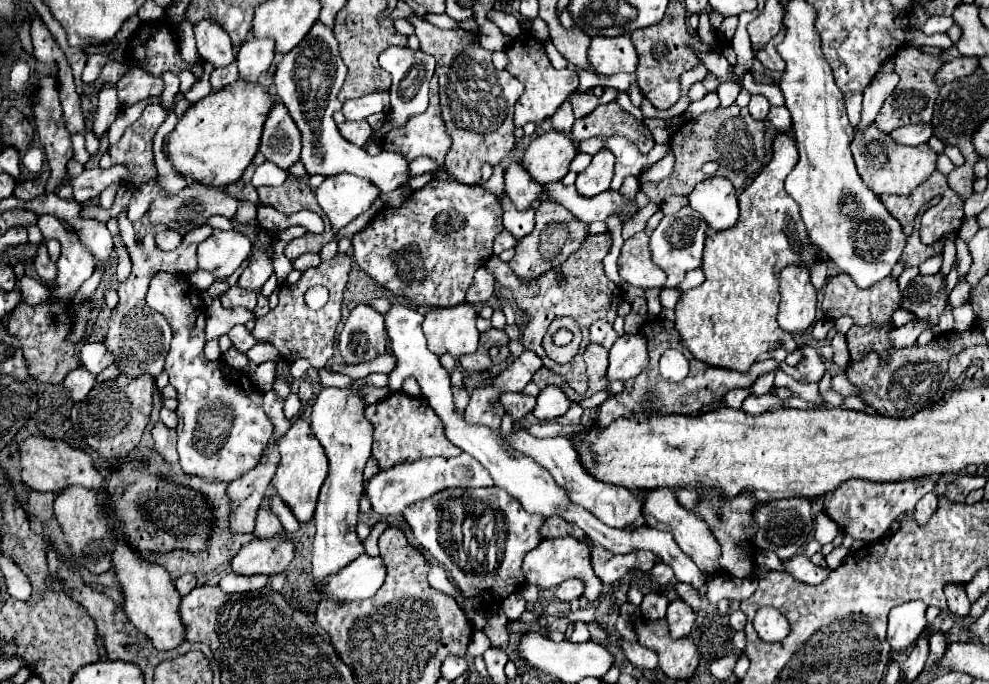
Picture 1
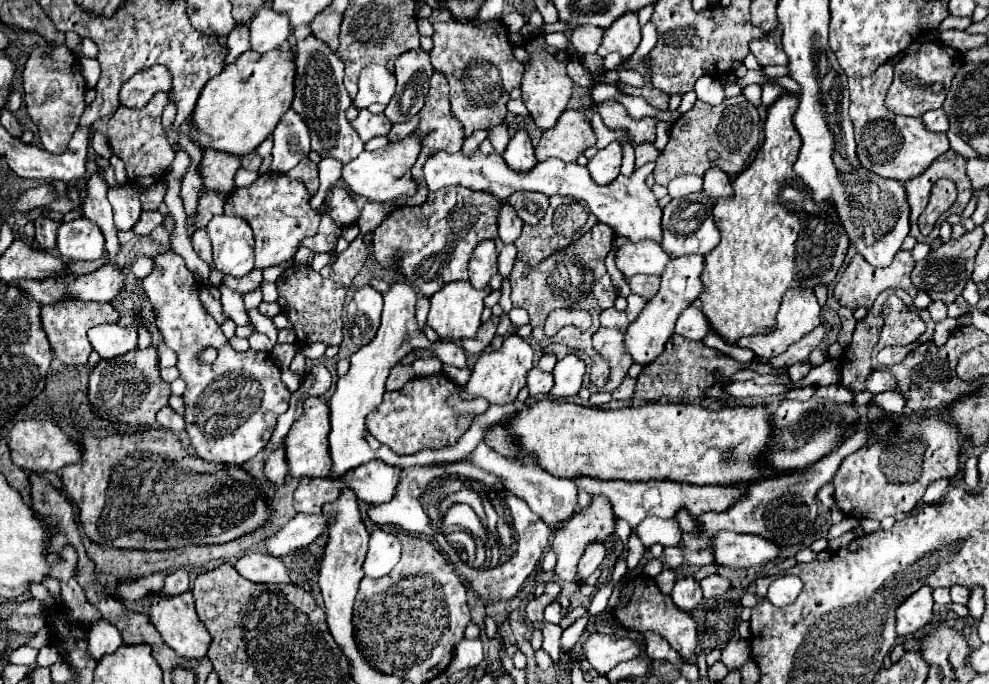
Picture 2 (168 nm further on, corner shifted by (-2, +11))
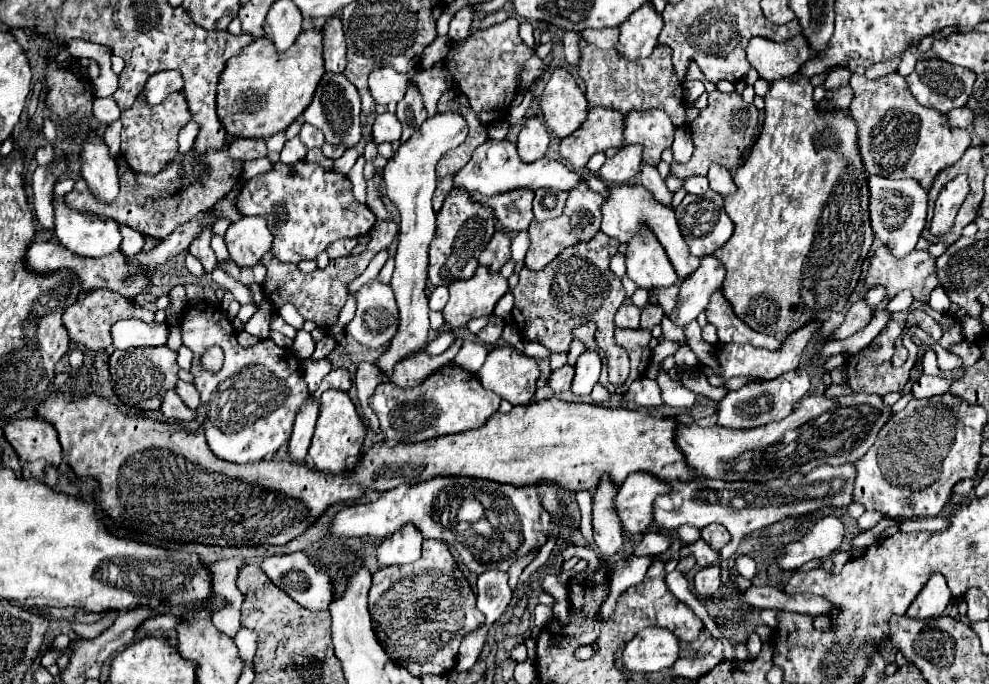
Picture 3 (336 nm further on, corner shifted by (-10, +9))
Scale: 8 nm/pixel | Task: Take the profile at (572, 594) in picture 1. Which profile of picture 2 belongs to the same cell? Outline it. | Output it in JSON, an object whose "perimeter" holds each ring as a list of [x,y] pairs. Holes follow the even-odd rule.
{"perimeter":[[[599,541],[591,543],[585,549],[585,553],[583,553],[581,561],[579,561],[579,575],[581,575],[581,579],[587,579],[601,565],[603,559],[605,559],[605,545],[599,543]]]}

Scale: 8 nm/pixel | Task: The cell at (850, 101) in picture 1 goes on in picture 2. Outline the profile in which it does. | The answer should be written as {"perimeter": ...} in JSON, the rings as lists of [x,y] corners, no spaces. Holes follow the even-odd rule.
{"perimeter":[[[881,65],[869,77],[849,77],[849,91],[851,91],[851,107],[849,117],[853,119],[855,127],[855,141],[857,141],[857,157],[861,165],[881,177],[909,181],[921,175],[931,161],[939,155],[949,151],[949,139],[945,133],[927,131],[921,119],[917,117],[901,117],[895,115],[891,109],[885,109],[885,93],[893,79],[893,65]]]}

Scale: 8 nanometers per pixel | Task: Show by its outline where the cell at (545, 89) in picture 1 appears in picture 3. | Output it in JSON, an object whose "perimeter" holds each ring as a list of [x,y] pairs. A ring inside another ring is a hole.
{"perimeter":[[[557,67],[551,73],[541,95],[541,111],[547,127],[561,139],[585,121],[589,111],[587,99],[565,67]]]}

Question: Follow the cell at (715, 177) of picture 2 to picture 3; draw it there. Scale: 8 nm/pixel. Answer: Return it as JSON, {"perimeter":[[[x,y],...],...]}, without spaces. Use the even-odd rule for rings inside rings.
{"perimeter":[[[713,165],[713,167],[709,169],[707,179],[709,179],[709,189],[717,191],[717,193],[723,195],[723,197],[735,193],[735,189],[737,189],[735,183],[733,183],[731,173],[729,173],[725,167],[721,167],[721,165]]]}

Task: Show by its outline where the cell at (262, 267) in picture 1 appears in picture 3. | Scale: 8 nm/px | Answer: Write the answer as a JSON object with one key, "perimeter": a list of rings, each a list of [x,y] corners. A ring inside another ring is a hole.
{"perimeter":[[[305,161],[293,165],[275,163],[269,173],[245,183],[237,197],[237,207],[241,215],[259,215],[267,221],[275,237],[271,253],[283,263],[315,259],[335,239],[367,235],[375,225],[375,215],[367,205],[355,201],[345,175],[323,171]]]}

